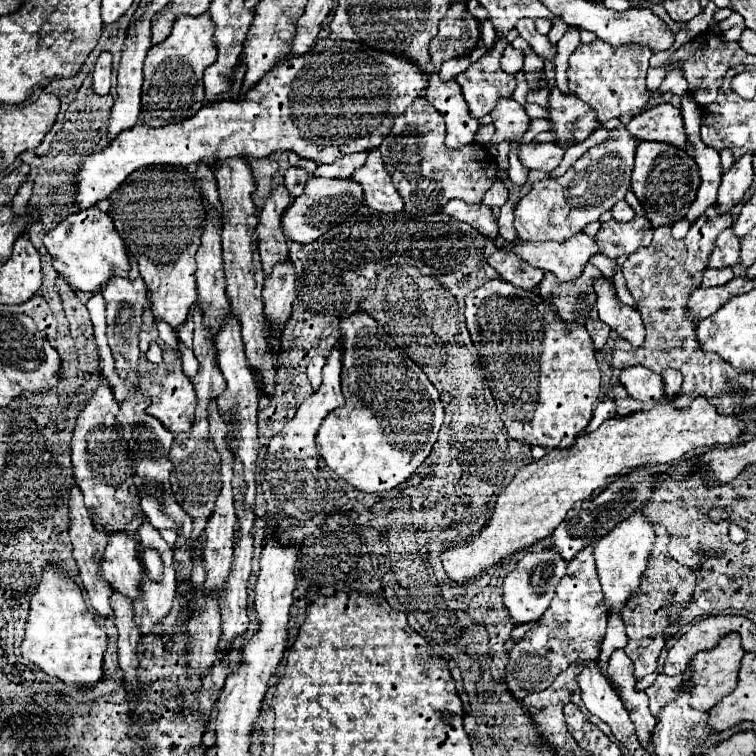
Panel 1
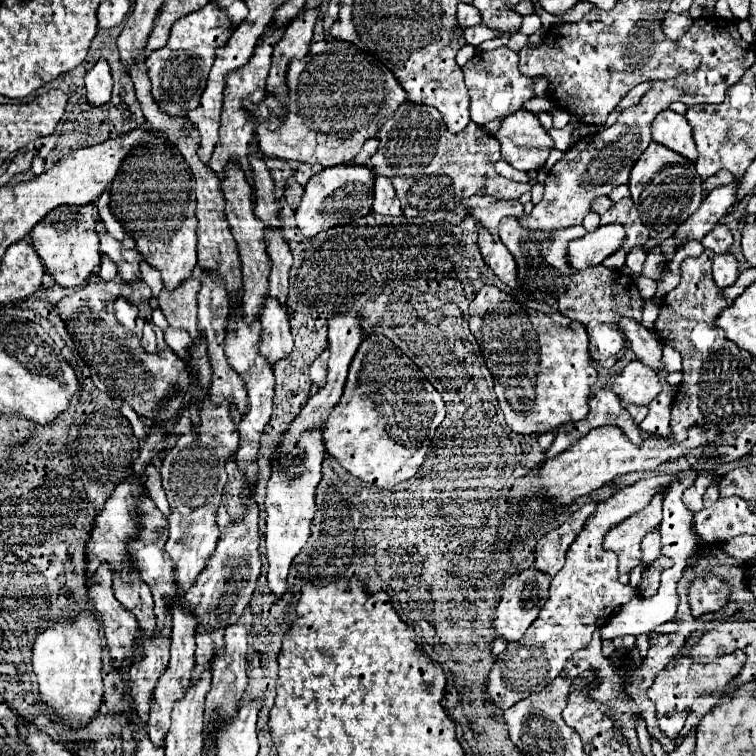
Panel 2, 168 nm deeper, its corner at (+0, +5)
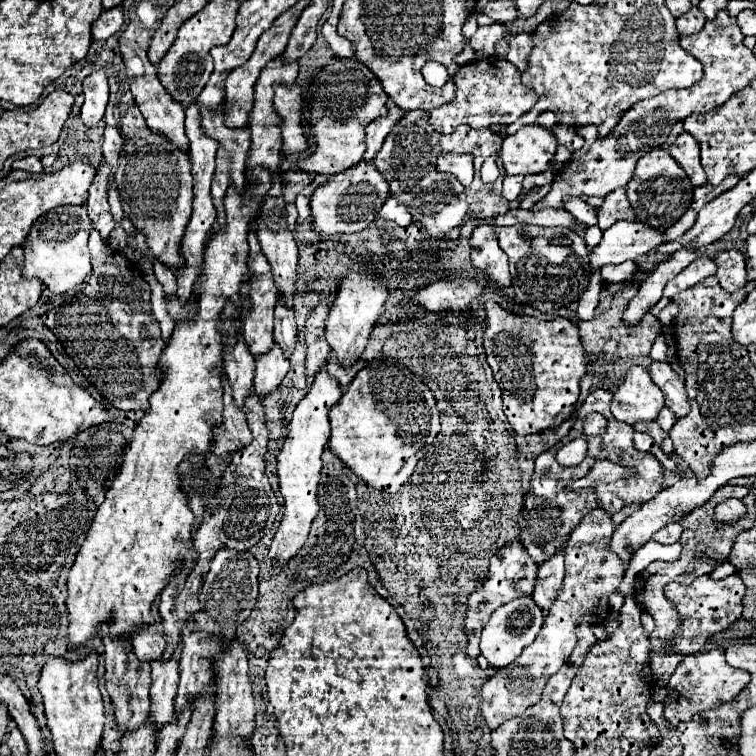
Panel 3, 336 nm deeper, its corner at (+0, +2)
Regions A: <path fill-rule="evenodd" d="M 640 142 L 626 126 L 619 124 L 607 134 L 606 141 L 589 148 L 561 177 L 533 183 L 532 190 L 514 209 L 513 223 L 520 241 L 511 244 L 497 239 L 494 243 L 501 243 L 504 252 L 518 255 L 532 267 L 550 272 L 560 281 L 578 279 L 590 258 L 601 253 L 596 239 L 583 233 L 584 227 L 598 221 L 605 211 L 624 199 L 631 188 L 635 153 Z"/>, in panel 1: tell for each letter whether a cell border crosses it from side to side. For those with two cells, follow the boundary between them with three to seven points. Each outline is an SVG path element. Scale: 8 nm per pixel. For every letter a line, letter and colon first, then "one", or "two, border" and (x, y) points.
A: two, border (582, 232), (574, 234), (565, 241), (520, 241)

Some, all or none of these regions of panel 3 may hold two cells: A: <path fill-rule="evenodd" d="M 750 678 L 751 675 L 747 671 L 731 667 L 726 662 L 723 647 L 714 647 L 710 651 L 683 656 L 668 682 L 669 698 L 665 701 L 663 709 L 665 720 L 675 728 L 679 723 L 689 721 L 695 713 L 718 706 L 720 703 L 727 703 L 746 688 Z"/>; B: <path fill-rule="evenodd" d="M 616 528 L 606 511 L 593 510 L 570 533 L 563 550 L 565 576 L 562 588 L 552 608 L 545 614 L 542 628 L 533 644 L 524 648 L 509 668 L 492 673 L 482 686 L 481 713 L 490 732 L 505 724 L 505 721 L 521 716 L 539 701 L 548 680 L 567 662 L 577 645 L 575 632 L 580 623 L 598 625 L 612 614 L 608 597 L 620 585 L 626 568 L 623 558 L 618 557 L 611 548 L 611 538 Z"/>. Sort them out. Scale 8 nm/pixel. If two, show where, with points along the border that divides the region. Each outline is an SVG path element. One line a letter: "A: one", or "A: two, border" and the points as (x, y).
A: one
B: one

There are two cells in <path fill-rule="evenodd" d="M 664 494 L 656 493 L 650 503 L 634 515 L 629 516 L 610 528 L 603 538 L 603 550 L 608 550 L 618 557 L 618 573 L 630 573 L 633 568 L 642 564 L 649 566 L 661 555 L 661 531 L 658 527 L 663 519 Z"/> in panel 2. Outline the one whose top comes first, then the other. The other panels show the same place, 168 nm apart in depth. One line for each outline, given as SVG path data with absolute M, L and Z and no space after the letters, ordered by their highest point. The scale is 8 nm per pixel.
M656 493L650 499L650 503L634 515L629 516L610 528L603 538L603 550L608 550L618 557L618 573L630 573L633 568L641 564L641 543L643 538L652 530L657 529L663 519L664 494Z
M654 529L643 538L641 543L641 564L649 566L661 555L661 531Z

